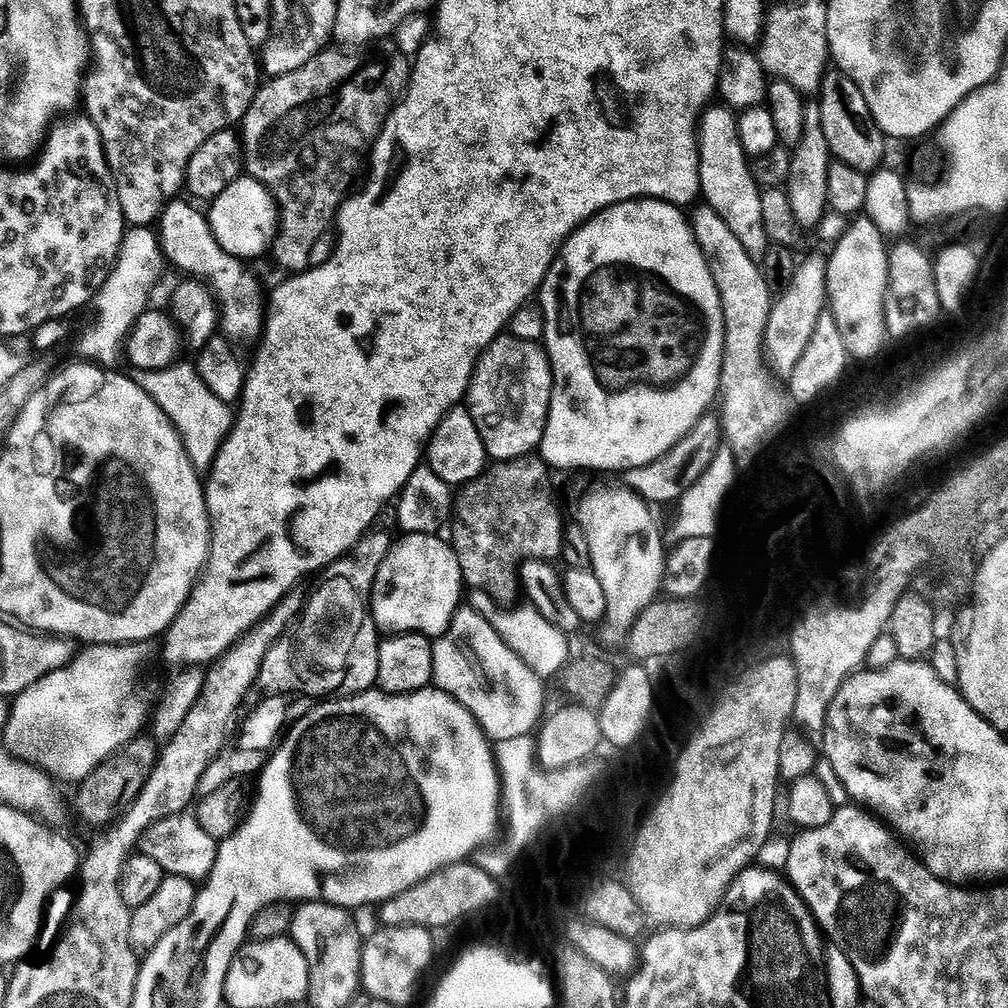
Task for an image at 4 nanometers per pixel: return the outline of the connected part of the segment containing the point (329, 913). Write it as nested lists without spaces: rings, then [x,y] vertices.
[[[305,901],[294,911],[290,938],[306,958],[307,969],[313,980],[313,993],[326,996],[330,992],[336,994],[338,982],[362,982],[361,964],[363,935],[347,909],[342,909],[324,901]]]

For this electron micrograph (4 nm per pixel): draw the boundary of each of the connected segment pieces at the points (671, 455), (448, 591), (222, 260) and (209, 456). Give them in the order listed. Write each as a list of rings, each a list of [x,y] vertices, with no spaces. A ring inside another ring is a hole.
[[[709,412],[662,459],[647,464],[646,467],[629,469],[625,473],[625,483],[649,503],[677,503],[687,488],[696,483],[712,465],[723,440],[721,417],[717,413]]]
[[[414,533],[405,535],[402,540],[394,543],[387,549],[387,556],[377,572],[376,581],[373,584],[370,595],[370,615],[376,622],[377,629],[386,632],[420,633],[429,638],[444,637],[456,612],[462,607],[460,595],[465,595],[466,585],[460,560],[456,557],[456,551],[447,539],[440,540],[439,535],[426,533]]]
[[[177,198],[169,201],[158,221],[158,237],[165,259],[189,277],[203,280],[213,290],[219,307],[219,331],[234,346],[257,341],[266,323],[266,292],[248,271],[249,265],[222,250],[210,228],[209,219],[192,205]]]
[[[178,362],[169,368],[158,371],[131,369],[128,375],[136,385],[142,386],[158,402],[159,408],[170,417],[172,424],[183,438],[184,448],[196,471],[201,474],[207,473],[235,424],[236,416],[233,407],[220,400],[204,384],[197,367],[191,363],[188,365],[186,362]],[[172,371],[176,376],[180,372],[180,388],[178,390],[180,390],[182,400],[172,400]]]

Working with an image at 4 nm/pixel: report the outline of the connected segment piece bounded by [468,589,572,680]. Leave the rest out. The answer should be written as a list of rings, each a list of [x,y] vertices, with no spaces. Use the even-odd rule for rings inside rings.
[[[476,589],[469,593],[469,598],[468,606],[482,615],[493,626],[505,644],[535,672],[537,677],[549,680],[559,672],[560,668],[558,665],[552,664],[552,658],[556,658],[563,666],[571,661],[569,635],[550,624],[533,606],[505,610],[499,608],[496,601],[490,598],[485,591]]]

